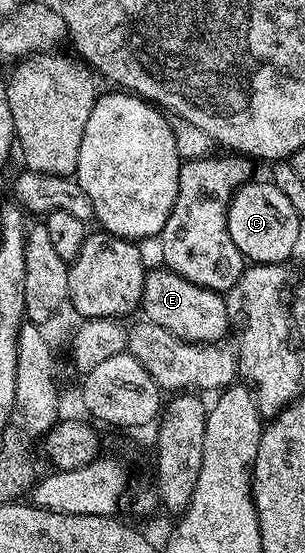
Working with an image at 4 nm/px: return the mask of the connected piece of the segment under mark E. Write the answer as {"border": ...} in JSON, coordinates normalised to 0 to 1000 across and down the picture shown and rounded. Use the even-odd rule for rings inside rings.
{"border":[[[479,488],[459,553],[459,561],[475,562],[472,575],[620,620],[705,620],[734,615],[738,604],[757,599],[734,532],[639,515],[613,508],[613,501],[570,490],[525,488]]]}

